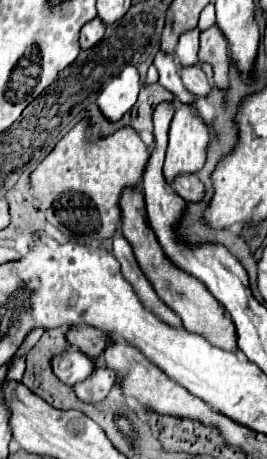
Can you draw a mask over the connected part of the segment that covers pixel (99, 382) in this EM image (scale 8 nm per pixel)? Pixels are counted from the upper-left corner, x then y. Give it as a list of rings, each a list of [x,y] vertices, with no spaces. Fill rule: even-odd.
[[[95,357],[93,361],[97,361],[97,367],[99,367],[97,373],[93,373],[93,377],[89,377],[89,381],[81,381],[81,385],[73,387],[77,397],[83,401],[89,401],[89,403],[97,403],[97,401],[105,399],[115,381],[113,369],[107,369],[107,365],[101,363],[101,357]]]

